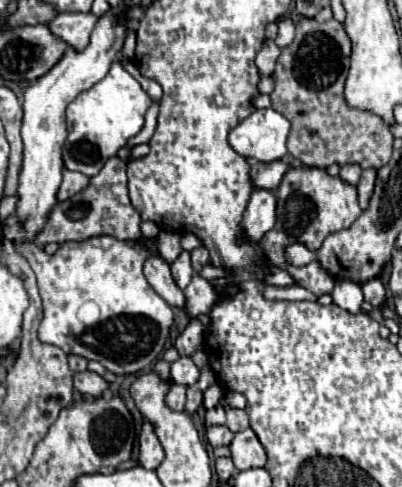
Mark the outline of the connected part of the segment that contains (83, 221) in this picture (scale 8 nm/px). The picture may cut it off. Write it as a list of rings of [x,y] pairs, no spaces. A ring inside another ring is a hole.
[[[110,157],[102,171],[90,179],[90,185],[76,193],[74,197],[56,203],[50,211],[44,229],[36,235],[36,245],[44,247],[46,243],[66,243],[66,241],[86,241],[100,235],[110,235],[116,239],[140,239],[140,215],[134,211],[128,199],[126,187],[126,161]]]

